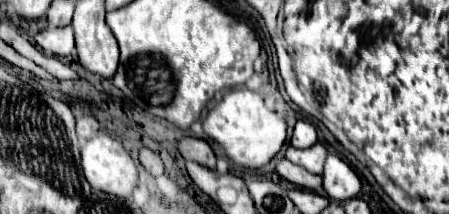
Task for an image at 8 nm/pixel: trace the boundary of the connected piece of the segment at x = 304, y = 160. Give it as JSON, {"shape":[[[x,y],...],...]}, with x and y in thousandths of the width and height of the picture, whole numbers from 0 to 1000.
{"shape":[[[699,673],[686,701],[659,701],[650,682],[641,682],[637,701],[637,738],[673,785],[682,785],[695,813],[717,813],[717,766],[726,738],[726,692],[717,673]]]}

